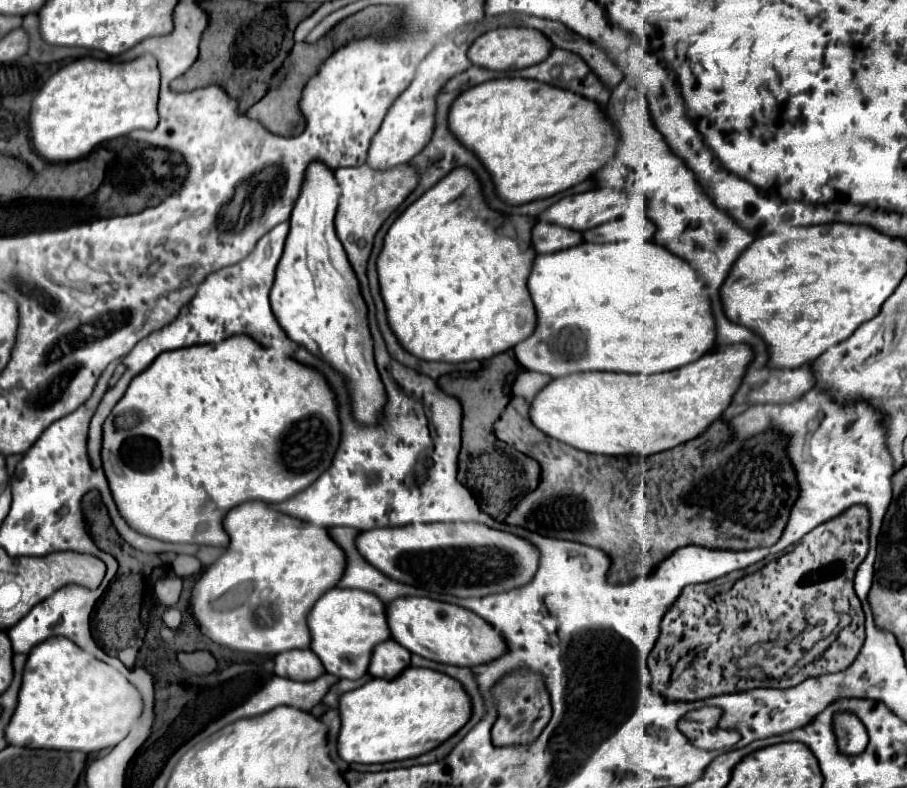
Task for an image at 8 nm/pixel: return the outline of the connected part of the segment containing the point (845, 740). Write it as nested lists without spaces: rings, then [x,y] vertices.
[[[851,713],[835,715],[835,735],[837,735],[839,751],[847,753],[847,755],[863,753],[869,743],[869,737],[867,737],[867,731],[863,729],[863,723]]]

